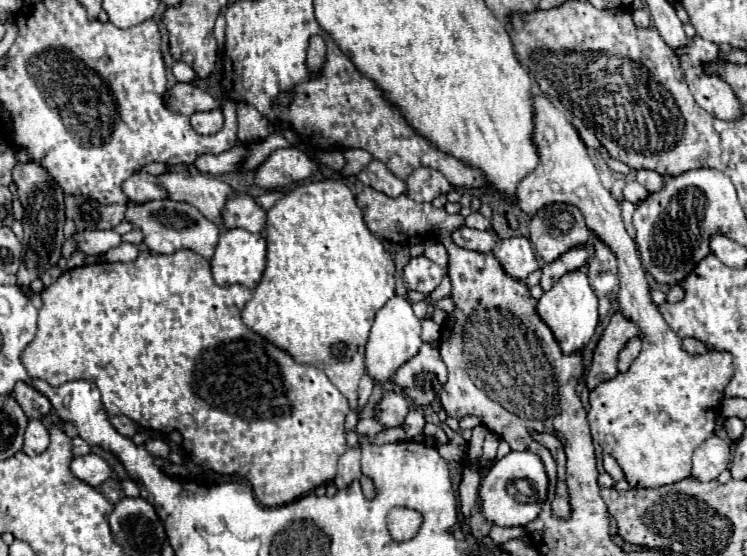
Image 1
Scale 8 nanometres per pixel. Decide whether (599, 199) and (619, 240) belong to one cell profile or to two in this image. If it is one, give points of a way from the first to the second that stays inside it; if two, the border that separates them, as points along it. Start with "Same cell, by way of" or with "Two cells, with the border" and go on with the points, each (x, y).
Same cell, by way of (603, 213)

